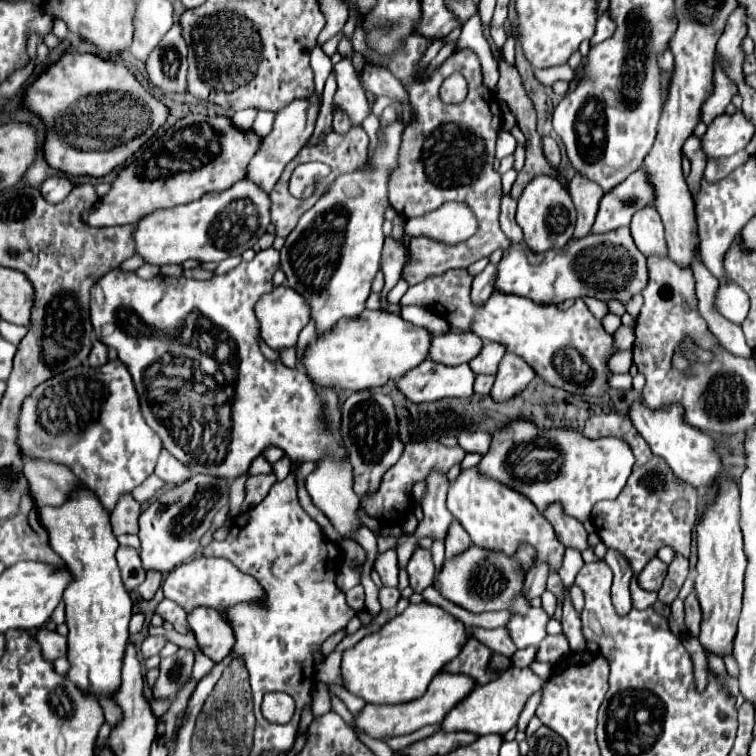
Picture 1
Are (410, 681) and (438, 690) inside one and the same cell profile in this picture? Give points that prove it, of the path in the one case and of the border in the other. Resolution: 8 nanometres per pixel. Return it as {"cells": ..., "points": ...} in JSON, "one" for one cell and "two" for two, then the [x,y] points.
{"cells":"two","points":[[366,704],[396,705],[418,699],[421,695],[425,694],[429,683],[432,683],[432,680],[443,671]]}

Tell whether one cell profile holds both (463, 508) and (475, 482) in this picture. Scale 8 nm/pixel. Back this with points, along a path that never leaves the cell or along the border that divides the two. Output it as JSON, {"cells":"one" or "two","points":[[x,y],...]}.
{"cells":"one","points":[[469,498]]}

